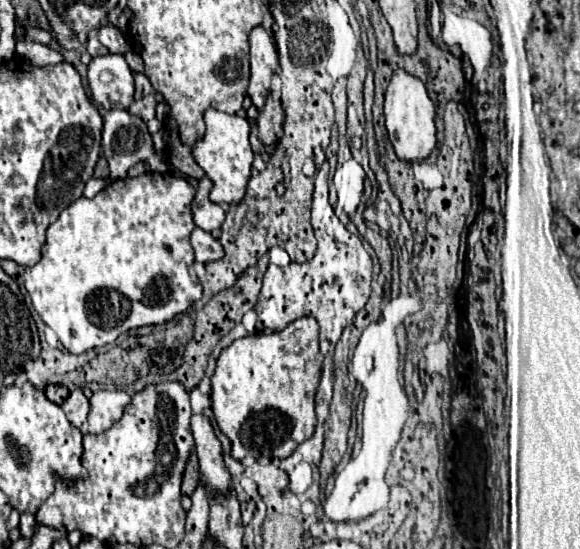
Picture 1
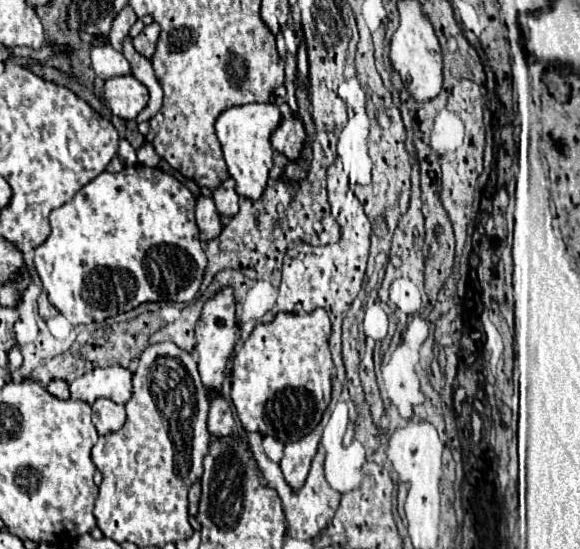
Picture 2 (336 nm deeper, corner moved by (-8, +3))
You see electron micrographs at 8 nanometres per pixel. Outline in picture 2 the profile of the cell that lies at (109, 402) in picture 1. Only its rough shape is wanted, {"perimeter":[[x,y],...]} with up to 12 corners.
{"perimeter":[[111,399],[93,403],[93,425],[99,435],[123,427],[125,405]]}

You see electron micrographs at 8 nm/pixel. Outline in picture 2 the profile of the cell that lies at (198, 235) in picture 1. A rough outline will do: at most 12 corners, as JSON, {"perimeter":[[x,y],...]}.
{"perimeter":[[209,197],[197,199],[197,227],[207,243],[221,233],[219,211]]}

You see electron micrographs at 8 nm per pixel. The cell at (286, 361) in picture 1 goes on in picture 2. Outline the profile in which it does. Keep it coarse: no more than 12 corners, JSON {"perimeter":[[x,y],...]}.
{"perimeter":[[325,309],[277,313],[233,359],[247,431],[291,443],[331,399]]}

